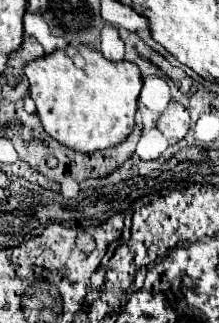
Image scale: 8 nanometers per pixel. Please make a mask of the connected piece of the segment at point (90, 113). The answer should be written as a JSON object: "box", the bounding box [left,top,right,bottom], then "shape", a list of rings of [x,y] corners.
{"box":[25,46,141,154],"shape":[[[79,46],[77,54],[83,58],[81,68],[67,50],[55,50],[53,54],[29,62],[25,74],[45,132],[69,148],[75,146],[77,152],[91,154],[113,148],[131,134],[141,92],[141,72],[137,64],[127,60],[111,62],[89,46]]]}

